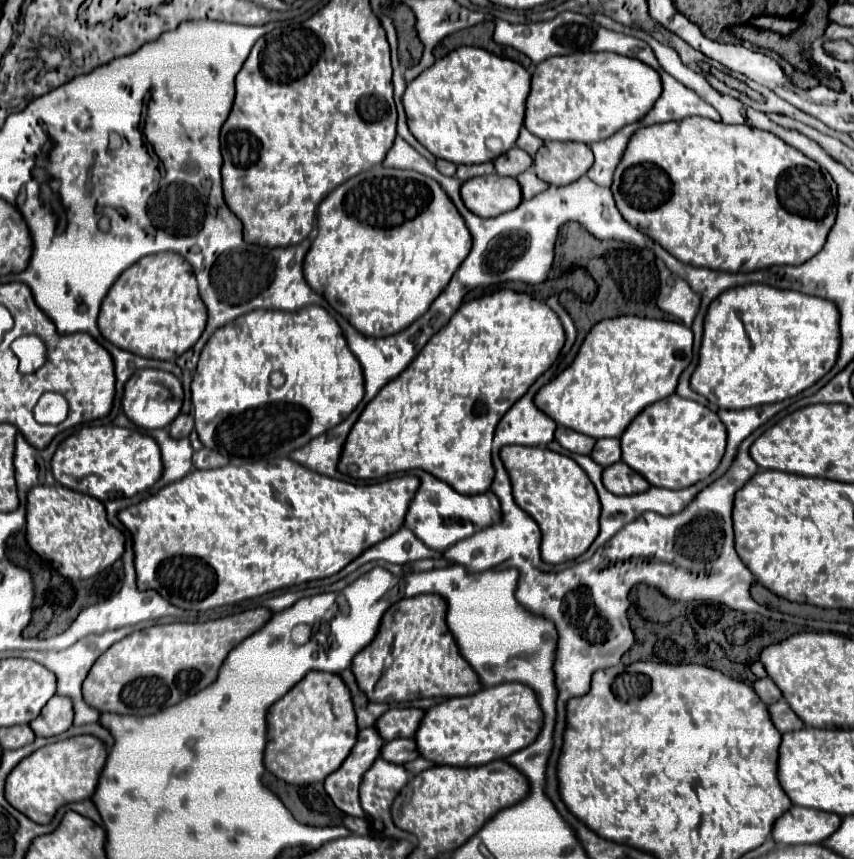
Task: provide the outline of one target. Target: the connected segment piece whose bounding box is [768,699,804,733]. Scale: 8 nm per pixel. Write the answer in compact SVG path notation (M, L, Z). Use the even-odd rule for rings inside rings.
M782 699L776 701L774 705L770 705L768 711L770 711L772 723L778 727L780 733L786 733L786 731L794 731L794 729L802 729L804 727L804 723L798 719L798 715Z

